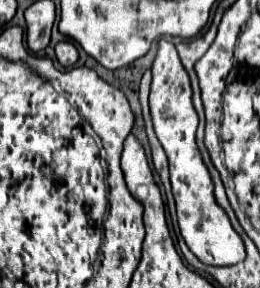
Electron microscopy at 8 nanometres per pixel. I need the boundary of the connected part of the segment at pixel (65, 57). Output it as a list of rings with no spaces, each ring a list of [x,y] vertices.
[[[60,41],[56,45],[56,57],[62,67],[72,67],[78,61],[78,49],[70,41]]]

